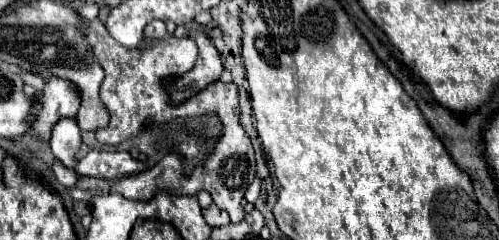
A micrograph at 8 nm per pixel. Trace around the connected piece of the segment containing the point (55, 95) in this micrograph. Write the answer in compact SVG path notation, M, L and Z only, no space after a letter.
M51 77L49 81L45 81L45 89L39 95L39 99L43 103L43 109L37 121L33 123L33 131L37 131L39 139L49 141L53 123L57 123L61 117L77 115L81 95L79 95L79 89L71 81Z

